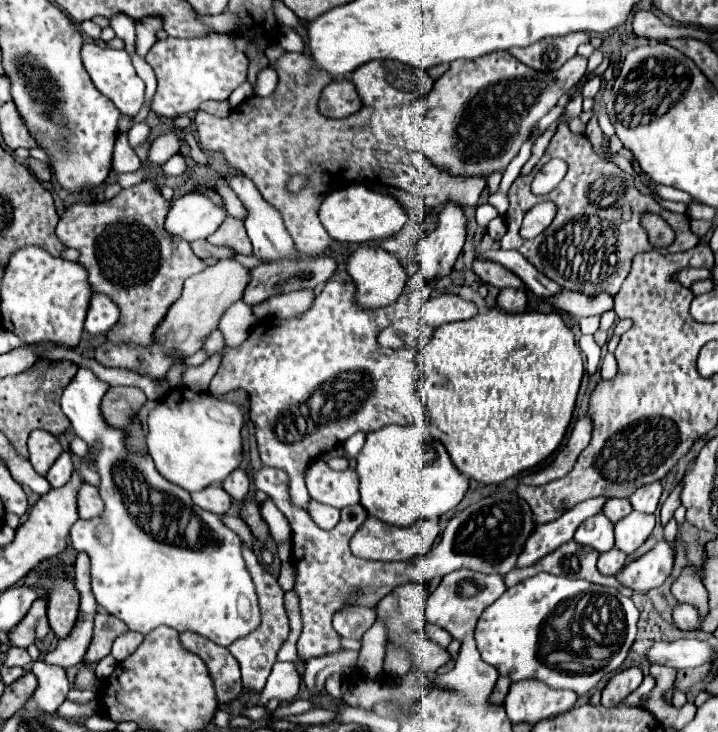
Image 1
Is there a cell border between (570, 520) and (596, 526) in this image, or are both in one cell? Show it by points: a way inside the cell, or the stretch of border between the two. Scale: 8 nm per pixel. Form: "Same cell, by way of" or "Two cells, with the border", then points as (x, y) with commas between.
Two cells, with the border (573, 539), (578, 526), (584, 520), (603, 513)

